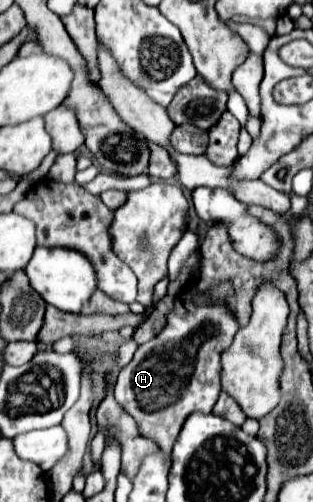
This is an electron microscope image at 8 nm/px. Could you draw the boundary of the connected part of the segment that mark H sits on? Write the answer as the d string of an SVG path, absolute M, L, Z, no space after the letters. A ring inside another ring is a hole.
M195 282L185 286L185 290L181 290L181 294L175 298L173 312L169 312L169 316L167 316L165 328L153 340L149 340L137 348L133 360L119 372L117 384L113 390L115 400L123 406L123 410L127 414L131 414L135 418L139 434L145 434L145 438L151 438L157 446L161 446L161 450L165 454L171 452L173 442L179 436L179 430L191 412L199 410L199 412L209 414L213 410L213 406L221 394L221 354L225 348L231 346L231 342L239 330L239 322L227 302L227 298L233 296L231 282L213 284L207 290L209 304L205 304L205 306L193 302L195 294L199 294L195 288Z

